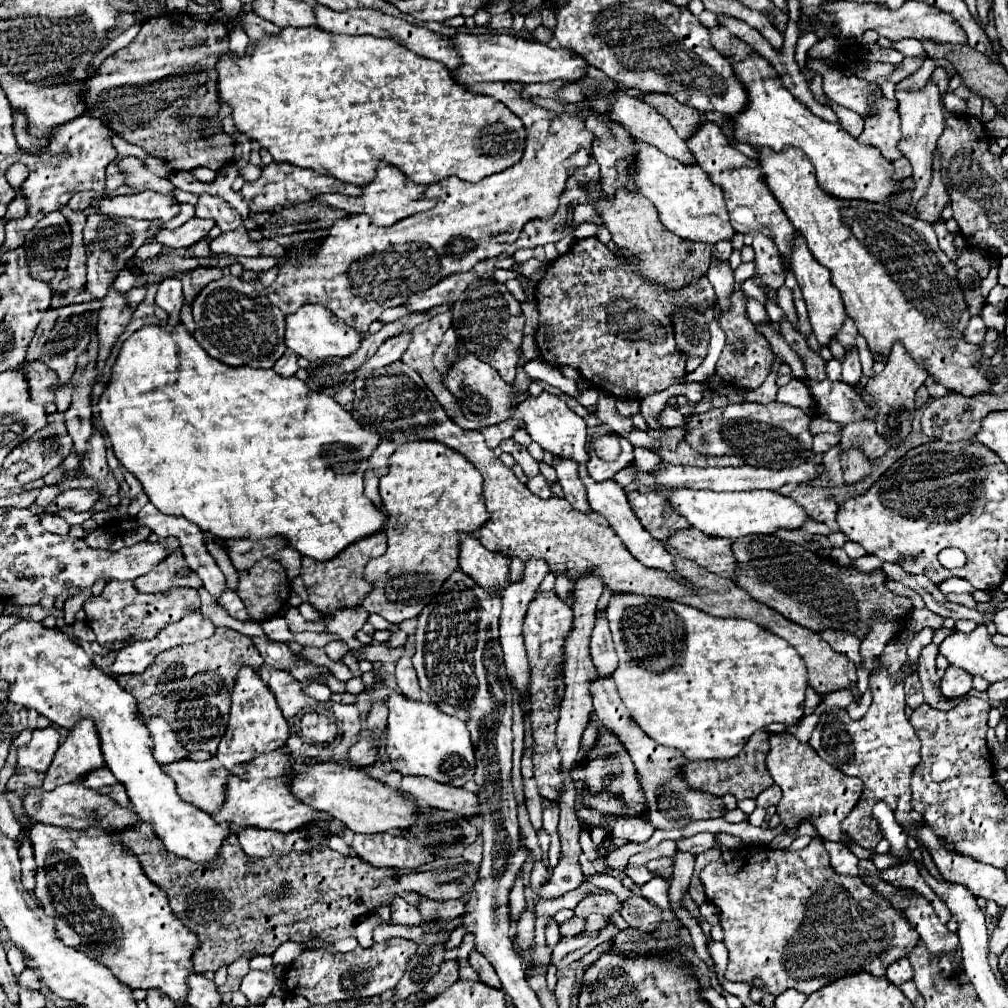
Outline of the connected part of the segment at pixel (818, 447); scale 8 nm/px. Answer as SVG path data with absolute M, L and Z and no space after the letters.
M817 434L813 436L813 454L821 454L827 452L829 448L839 444L839 436L835 434Z

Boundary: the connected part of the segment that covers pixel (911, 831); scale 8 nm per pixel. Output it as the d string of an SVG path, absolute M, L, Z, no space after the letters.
M877 660L869 676L869 688L873 692L873 704L861 720L855 722L847 716L845 710L833 708L821 716L817 728L811 734L809 746L833 768L841 770L847 776L857 776L865 782L865 790L859 804L843 822L843 830L851 836L851 840L855 840L855 844L873 850L881 842L883 834L871 812L875 802L881 800L889 804L903 830L907 830L907 834L915 838L921 846L915 824L923 824L923 816L919 816L919 812L911 808L911 776L915 766L919 766L921 762L921 744L905 716L907 704L903 684L895 684L895 676L891 676L887 670L879 670Z

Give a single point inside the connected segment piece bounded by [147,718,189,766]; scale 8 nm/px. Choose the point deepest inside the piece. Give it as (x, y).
(166, 748)

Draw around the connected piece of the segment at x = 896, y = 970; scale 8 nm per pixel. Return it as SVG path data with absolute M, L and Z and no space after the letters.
M903 958L903 960L897 960L895 964L891 964L887 968L887 980L891 984L897 984L897 986L903 984L903 982L913 980L913 966L909 964L909 960Z

